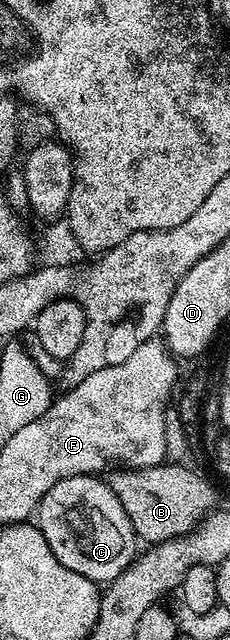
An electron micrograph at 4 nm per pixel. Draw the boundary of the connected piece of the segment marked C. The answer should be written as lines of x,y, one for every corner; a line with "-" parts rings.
99,475
71,476
54,486
42,498
38,509
38,526
50,542
50,550
54,550
54,558
62,562
74,574
82,574
97,582
110,582
118,578
132,565
138,555
138,537
134,526
130,526
130,518
126,518
126,510
122,510
122,502
110,490
110,486

